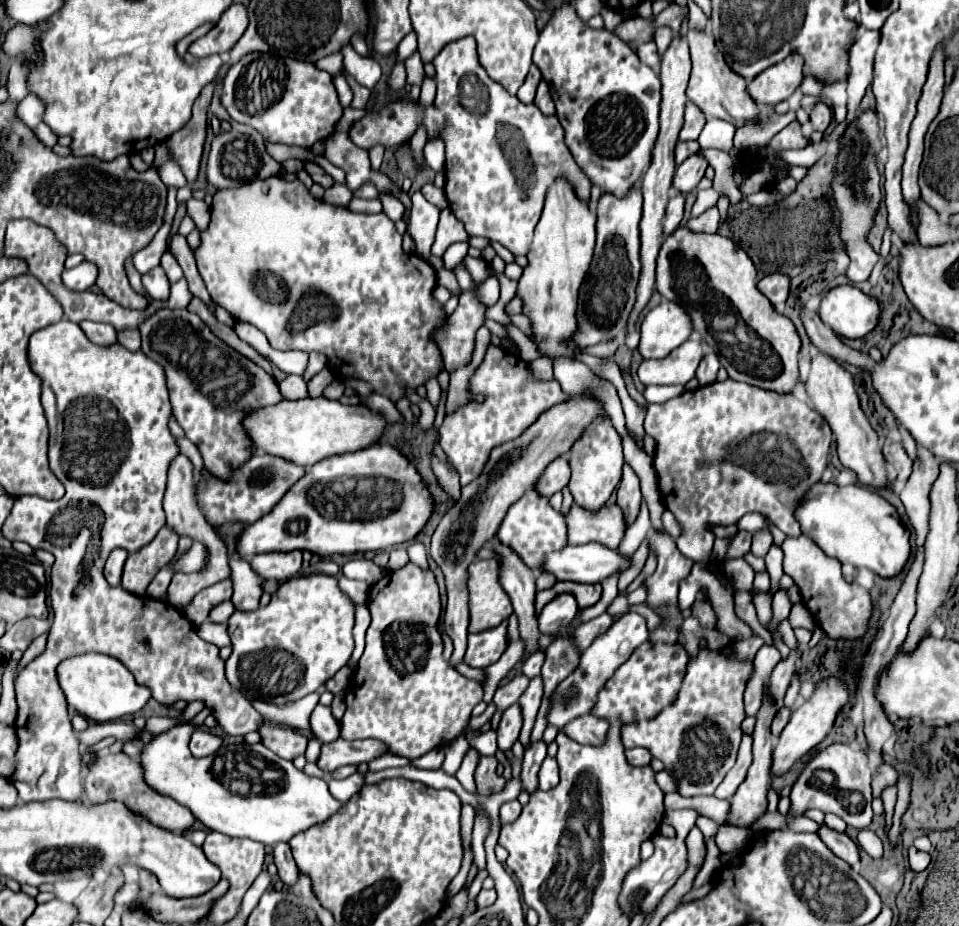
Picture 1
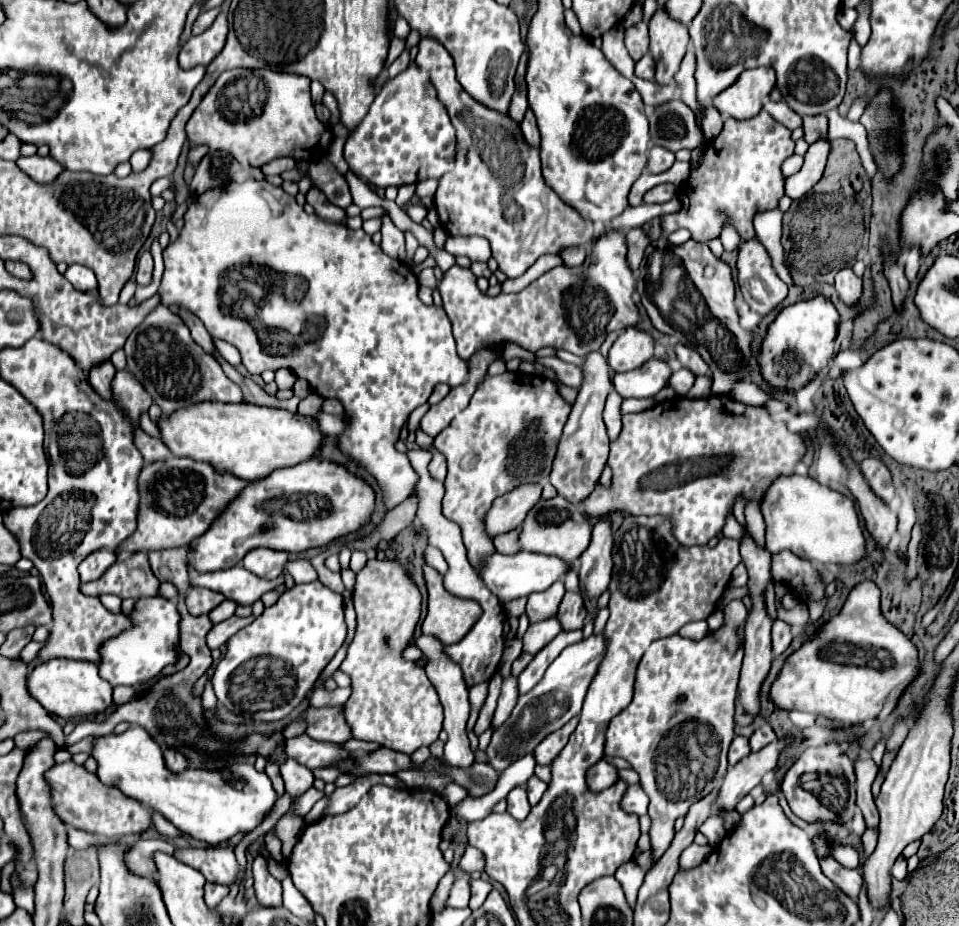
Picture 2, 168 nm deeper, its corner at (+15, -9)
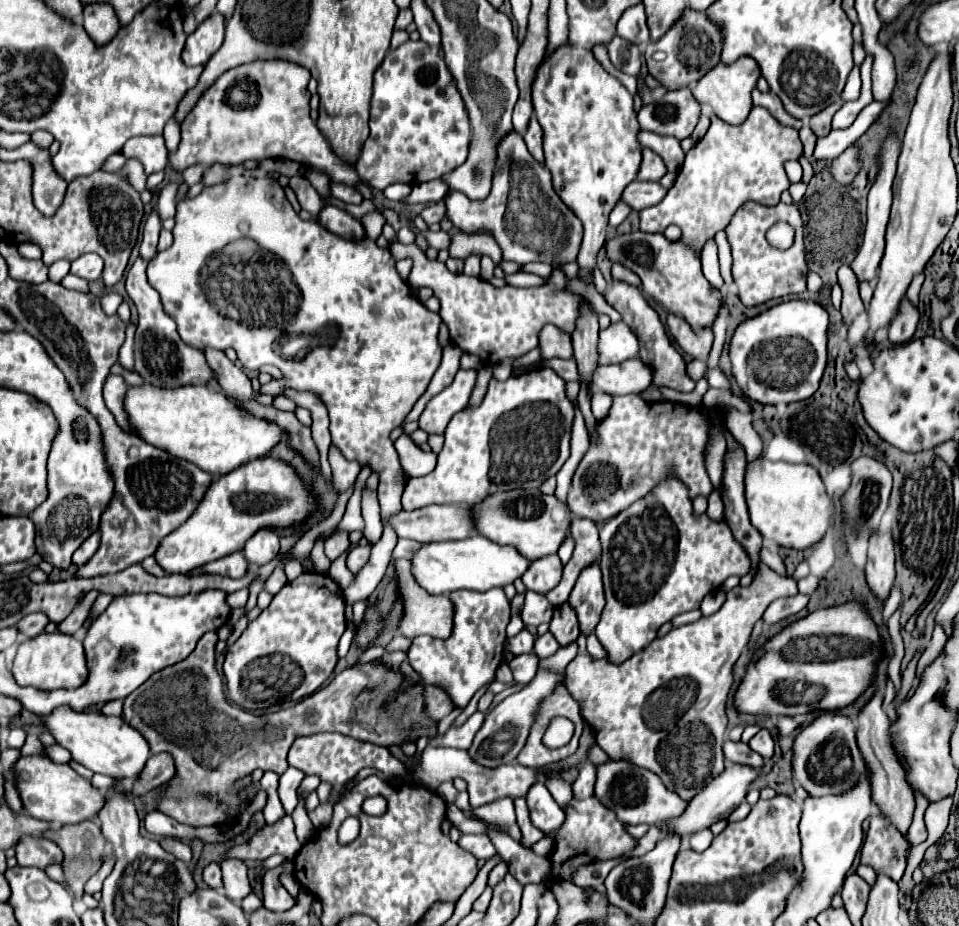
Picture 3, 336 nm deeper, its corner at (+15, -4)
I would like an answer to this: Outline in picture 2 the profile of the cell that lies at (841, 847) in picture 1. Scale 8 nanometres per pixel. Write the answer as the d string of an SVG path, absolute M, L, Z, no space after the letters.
M821 857L819 863L821 863L823 873L825 873L843 893L847 893L849 897L857 899L859 889L861 889L861 883L863 883L863 877L861 877L861 873L859 873L857 869L847 869L847 867L839 865L833 857Z

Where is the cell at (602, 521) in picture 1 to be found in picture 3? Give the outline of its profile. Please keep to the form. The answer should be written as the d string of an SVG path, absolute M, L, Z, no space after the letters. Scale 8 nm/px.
M507 490L487 496L473 510L473 532L489 538L495 544L513 546L527 560L537 560L547 554L555 554L559 544L569 532L569 508L561 504L555 496L545 496L539 490Z

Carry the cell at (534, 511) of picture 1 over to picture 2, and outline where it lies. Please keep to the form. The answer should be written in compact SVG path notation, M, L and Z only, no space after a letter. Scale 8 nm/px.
M513 529L513 531L507 531L507 533L501 533L501 535L495 535L493 537L493 545L499 549L499 553L503 555L515 555L521 551L521 543L519 543L519 535L521 535L521 529Z

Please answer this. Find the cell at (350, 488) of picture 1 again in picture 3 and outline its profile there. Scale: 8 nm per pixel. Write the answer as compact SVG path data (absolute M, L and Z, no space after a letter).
M271 456L255 458L233 472L213 478L193 516L167 534L153 556L167 574L187 574L193 568L241 550L257 530L267 526L287 528L295 522L303 522L313 510L313 500L289 464Z

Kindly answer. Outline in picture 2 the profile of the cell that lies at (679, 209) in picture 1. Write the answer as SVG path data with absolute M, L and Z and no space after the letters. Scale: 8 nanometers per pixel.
M631 229L627 233L627 239L629 239L629 263L631 263L631 269L635 271L645 255L645 249L649 247L651 239L643 229Z

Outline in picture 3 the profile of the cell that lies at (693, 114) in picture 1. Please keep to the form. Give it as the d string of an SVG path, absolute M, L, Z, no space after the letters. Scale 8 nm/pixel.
M689 88L667 92L661 100L641 108L637 120L643 130L685 140L697 126L701 104L693 98Z

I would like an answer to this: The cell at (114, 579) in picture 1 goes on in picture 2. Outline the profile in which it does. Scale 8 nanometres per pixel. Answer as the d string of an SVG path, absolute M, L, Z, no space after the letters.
M101 549L101 551L91 553L91 555L79 565L81 581L83 581L83 583L97 581L97 579L105 573L105 569L109 569L109 565L113 565L113 561L117 561L117 555L113 557L113 553L107 551L107 549Z

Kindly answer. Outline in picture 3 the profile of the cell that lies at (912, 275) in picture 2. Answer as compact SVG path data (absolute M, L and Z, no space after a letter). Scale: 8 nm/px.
M918 274L915 276L909 285L909 288L906 292L906 297L917 307L919 300L919 293L924 282L924 274Z

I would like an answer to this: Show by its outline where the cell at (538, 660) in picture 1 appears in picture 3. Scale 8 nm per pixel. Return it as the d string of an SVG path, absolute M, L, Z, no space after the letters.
M521 630L517 636L513 636L513 638L507 640L507 650L513 652L515 656L519 656L519 654L531 652L533 650L533 642L535 642L533 636L527 630Z

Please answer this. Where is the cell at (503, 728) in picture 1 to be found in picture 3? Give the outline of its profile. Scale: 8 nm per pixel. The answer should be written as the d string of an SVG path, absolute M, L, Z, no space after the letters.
M535 652L529 654L521 654L517 658L513 658L509 662L509 668L513 672L513 680L517 684L527 684L533 680L533 676L537 674L537 664L539 664L539 656Z

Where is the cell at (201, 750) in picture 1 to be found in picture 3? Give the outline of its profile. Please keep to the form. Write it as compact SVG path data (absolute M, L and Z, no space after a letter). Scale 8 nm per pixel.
M155 754L147 760L145 768L141 770L131 794L133 796L143 796L155 788L159 788L161 784L169 782L169 778L173 776L175 766L173 766L173 758L169 754Z

